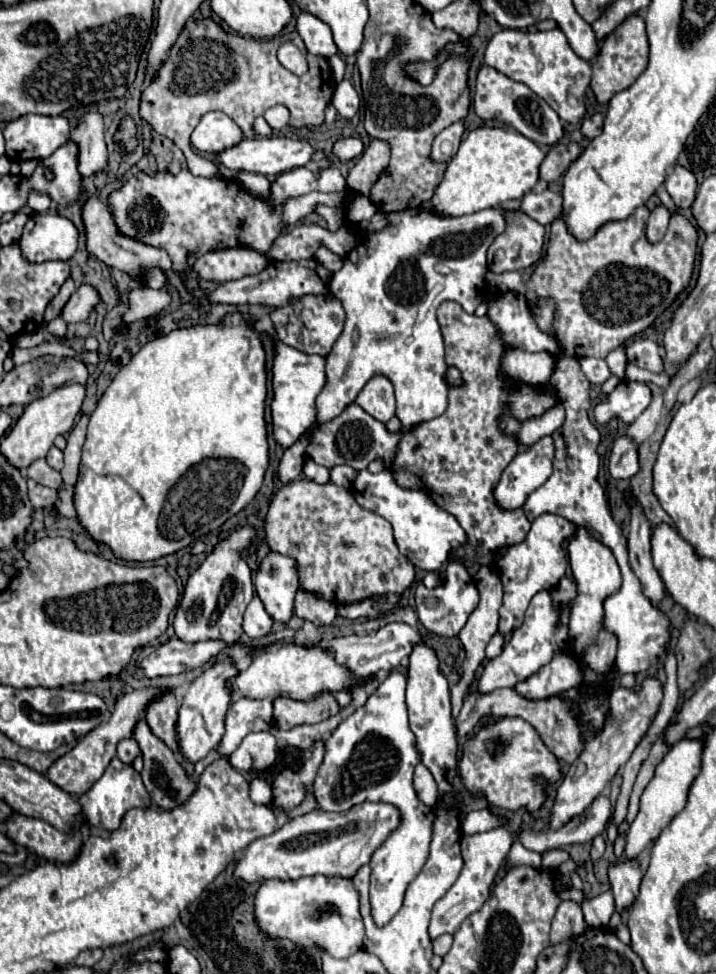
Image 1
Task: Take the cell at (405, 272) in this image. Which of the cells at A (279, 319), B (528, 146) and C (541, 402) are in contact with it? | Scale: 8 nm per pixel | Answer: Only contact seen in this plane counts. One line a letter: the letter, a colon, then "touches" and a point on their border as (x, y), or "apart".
A: touches (344, 321)
B: touches (457, 216)
C: touches (435, 416)

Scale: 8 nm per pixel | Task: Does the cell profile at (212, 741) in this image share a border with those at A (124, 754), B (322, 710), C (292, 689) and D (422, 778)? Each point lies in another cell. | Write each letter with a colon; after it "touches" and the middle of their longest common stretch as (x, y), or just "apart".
A: apart
B: apart
C: touches (230, 687)
D: apart

